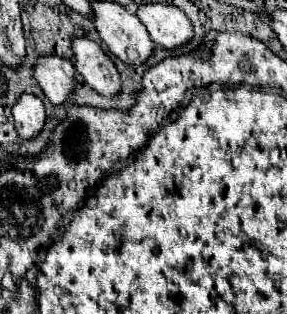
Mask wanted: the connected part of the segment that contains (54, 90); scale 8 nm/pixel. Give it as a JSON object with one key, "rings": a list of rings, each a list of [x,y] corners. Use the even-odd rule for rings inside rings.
{"rings":[[[58,56],[40,58],[34,66],[34,78],[54,106],[62,106],[78,84],[74,64]]]}

